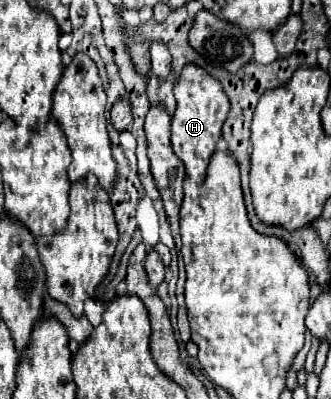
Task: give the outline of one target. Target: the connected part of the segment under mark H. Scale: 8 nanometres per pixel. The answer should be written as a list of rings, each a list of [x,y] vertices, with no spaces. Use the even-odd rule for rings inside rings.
[[[195,64],[185,66],[181,78],[175,84],[175,98],[177,110],[171,124],[171,148],[175,156],[185,164],[187,176],[193,178],[197,184],[203,184],[207,164],[215,152],[215,144],[221,138],[223,122],[229,114],[229,100],[221,84]]]

